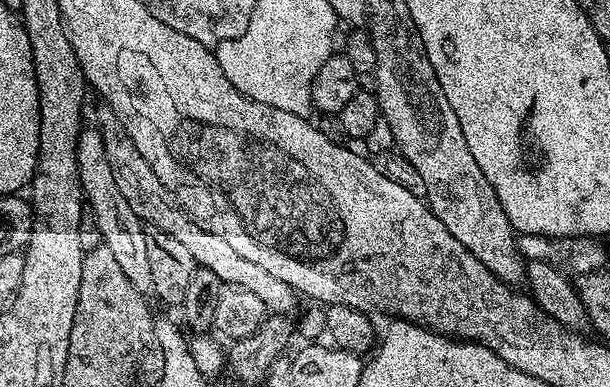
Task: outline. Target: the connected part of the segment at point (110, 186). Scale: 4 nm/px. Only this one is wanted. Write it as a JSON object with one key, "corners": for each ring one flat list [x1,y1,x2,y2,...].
{"corners":[[83,127,76,146,76,160,80,170,82,195,88,210,96,218,96,226,100,226,102,244,108,250,112,250,112,255,116,258,116,262,120,262,124,274,128,274,128,282,132,282,132,286,136,286,136,290,140,290,143,294,149,293,154,283,152,270,148,267,146,228,132,210,132,206,128,206,124,194,120,194,120,186,116,186,110,159,104,150,104,138,97,127]]}

